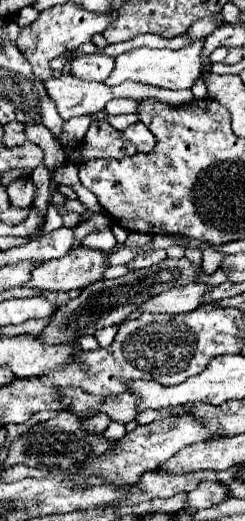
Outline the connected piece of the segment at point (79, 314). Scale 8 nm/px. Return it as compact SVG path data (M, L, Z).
M183 256L179 260L165 258L163 262L159 262L153 268L133 270L115 280L95 282L95 284L83 288L75 300L59 306L57 312L51 316L49 324L35 338L43 344L75 344L85 334L95 336L95 332L101 328L121 324L125 318L129 318L129 314L137 312L139 306L145 304L149 298L169 292L171 288L179 288L179 286L187 286L191 282L197 282L199 274L203 274L203 268L189 262L187 256Z

